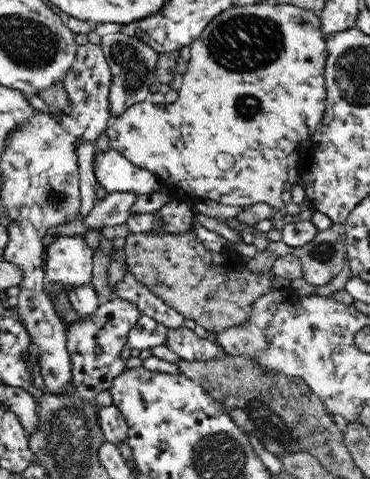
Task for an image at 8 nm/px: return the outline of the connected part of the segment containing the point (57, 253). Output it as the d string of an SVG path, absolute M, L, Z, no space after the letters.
M56 235L45 250L48 281L74 287L92 284L94 253L83 235Z

